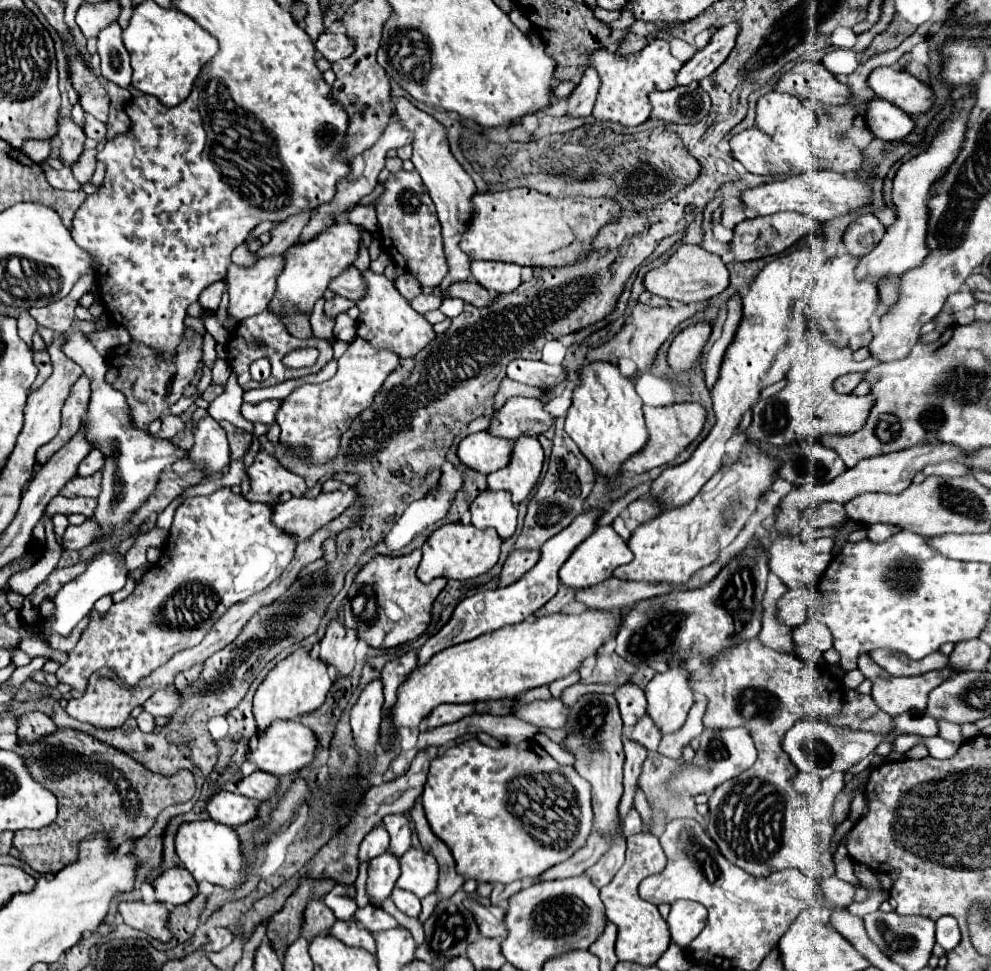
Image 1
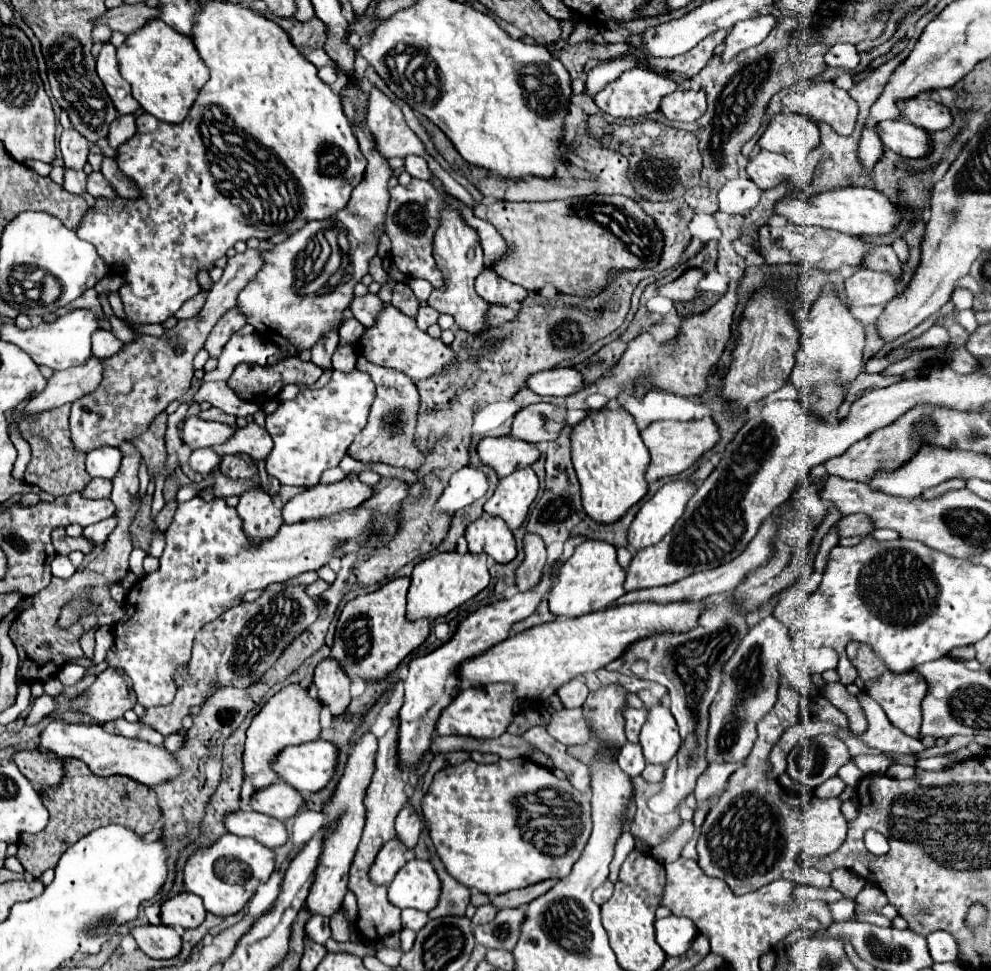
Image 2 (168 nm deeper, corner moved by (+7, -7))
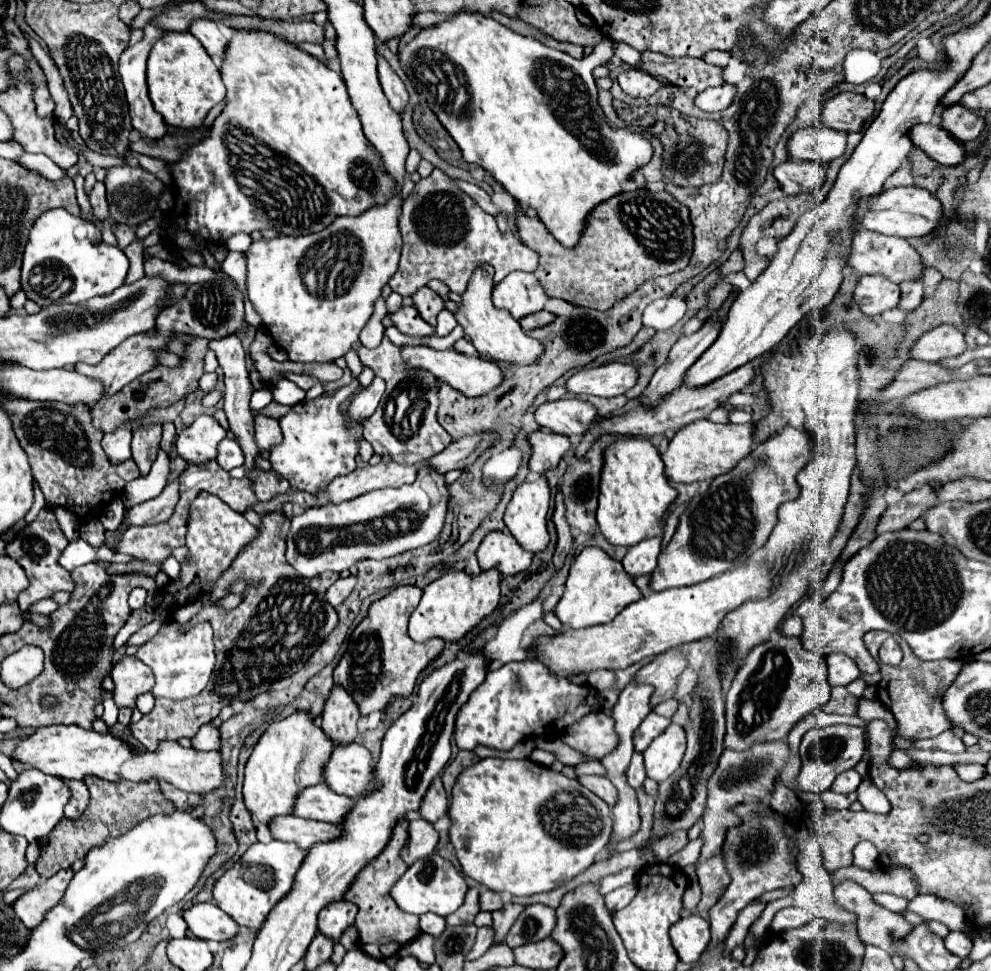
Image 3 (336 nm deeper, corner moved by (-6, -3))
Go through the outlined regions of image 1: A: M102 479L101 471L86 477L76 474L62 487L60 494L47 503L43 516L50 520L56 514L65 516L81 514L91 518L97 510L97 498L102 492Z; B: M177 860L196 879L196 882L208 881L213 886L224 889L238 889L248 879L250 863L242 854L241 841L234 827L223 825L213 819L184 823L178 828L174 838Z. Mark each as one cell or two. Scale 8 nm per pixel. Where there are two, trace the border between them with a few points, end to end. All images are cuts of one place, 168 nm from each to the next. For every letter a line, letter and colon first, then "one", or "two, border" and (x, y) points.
A: two, border (60, 494), (67, 497), (87, 496), (96, 498)
B: one

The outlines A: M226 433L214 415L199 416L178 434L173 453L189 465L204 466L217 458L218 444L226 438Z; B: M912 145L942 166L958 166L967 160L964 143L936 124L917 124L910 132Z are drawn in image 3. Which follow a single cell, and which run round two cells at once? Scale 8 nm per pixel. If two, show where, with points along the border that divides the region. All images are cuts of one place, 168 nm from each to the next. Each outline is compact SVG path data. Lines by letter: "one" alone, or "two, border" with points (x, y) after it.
A: one
B: one

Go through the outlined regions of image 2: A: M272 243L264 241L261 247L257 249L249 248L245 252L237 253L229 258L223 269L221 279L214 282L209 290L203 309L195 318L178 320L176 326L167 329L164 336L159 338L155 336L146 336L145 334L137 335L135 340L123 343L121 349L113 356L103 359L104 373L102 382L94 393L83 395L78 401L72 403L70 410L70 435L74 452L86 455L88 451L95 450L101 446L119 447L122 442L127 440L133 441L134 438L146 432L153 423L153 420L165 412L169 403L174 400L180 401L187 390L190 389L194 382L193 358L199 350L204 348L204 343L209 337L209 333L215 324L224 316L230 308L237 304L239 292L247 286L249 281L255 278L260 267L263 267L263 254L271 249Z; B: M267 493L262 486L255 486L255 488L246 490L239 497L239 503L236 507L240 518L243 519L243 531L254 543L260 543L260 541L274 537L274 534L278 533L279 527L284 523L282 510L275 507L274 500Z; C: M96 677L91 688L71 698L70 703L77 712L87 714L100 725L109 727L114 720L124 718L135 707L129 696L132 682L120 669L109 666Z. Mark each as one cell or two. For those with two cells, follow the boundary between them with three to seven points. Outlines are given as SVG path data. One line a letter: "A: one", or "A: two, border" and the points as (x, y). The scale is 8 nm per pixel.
A: one
B: one
C: one

